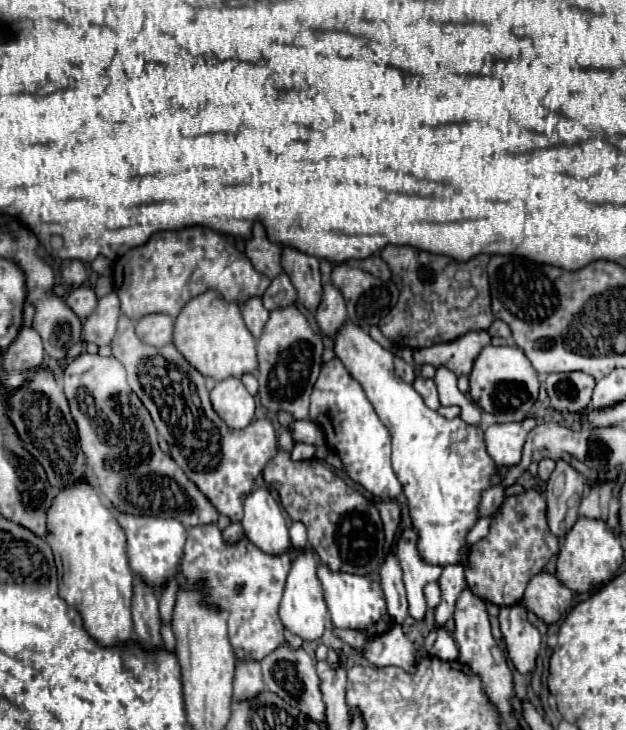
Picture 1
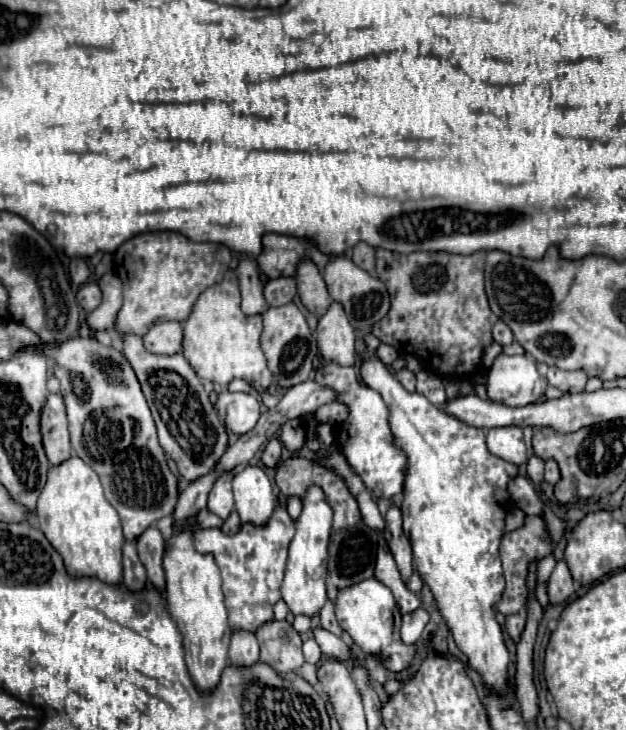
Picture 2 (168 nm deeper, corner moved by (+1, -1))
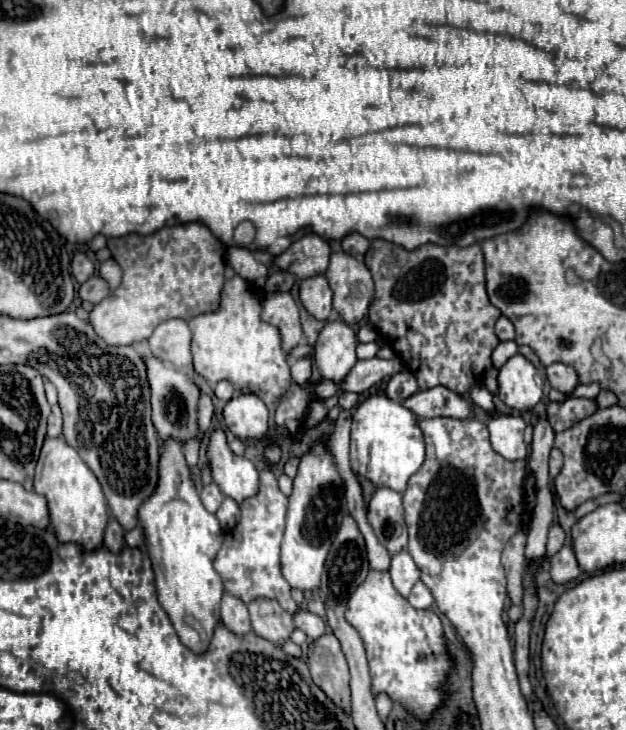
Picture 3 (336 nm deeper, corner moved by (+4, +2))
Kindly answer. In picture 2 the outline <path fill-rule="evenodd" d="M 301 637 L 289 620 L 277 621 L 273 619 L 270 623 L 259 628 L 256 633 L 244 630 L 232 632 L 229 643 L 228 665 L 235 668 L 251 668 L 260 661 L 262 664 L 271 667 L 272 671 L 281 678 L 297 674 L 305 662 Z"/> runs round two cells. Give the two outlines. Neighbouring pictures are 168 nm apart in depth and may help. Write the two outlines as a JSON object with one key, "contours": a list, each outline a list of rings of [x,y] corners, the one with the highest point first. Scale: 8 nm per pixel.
{"contours":[[[[273,619],[256,632],[260,662],[271,667],[281,678],[297,674],[305,662],[301,637],[291,621]]],[[[240,630],[232,632],[229,643],[228,665],[251,668],[260,661],[259,641],[256,633]]]]}

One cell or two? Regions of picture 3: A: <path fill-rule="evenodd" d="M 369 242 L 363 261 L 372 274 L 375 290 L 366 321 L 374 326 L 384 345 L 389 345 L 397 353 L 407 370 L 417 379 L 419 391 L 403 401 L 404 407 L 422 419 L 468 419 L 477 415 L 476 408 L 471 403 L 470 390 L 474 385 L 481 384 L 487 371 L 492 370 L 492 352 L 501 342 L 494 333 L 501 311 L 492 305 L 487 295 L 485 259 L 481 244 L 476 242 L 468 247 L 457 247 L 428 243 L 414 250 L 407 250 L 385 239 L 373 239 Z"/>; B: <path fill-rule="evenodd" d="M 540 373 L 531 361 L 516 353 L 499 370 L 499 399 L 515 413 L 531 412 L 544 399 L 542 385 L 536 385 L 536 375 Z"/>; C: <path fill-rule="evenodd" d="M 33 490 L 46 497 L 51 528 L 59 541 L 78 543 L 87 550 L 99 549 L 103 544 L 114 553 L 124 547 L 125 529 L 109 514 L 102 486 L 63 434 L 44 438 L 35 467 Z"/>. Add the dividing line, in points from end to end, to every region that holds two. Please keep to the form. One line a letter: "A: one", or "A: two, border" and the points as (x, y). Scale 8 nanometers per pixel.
A: two, border (419, 390), (442, 385), (457, 392), (470, 402)
B: one
C: two, border (109, 514), (103, 530), (103, 543)

